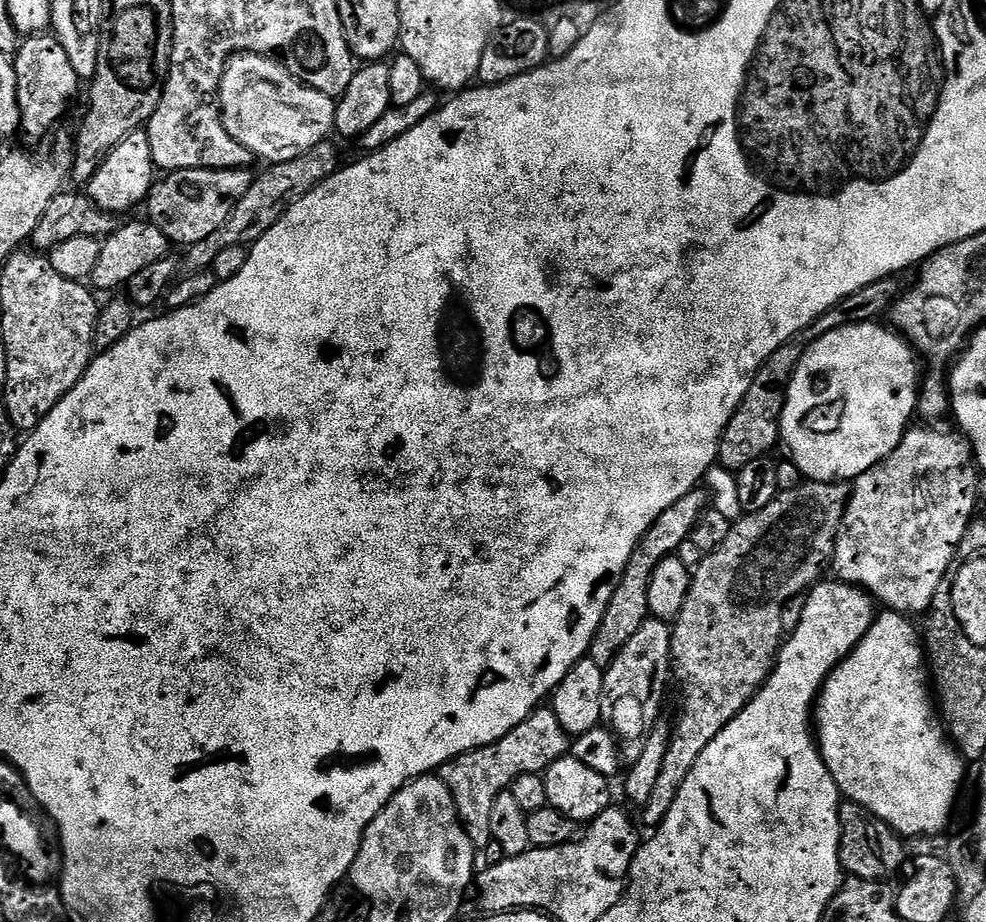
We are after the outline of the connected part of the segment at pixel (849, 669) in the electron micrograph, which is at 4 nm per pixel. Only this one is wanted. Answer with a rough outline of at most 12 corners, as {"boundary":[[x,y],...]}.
{"boundary":[[884,610],[814,705],[841,793],[936,836],[966,761]]}

